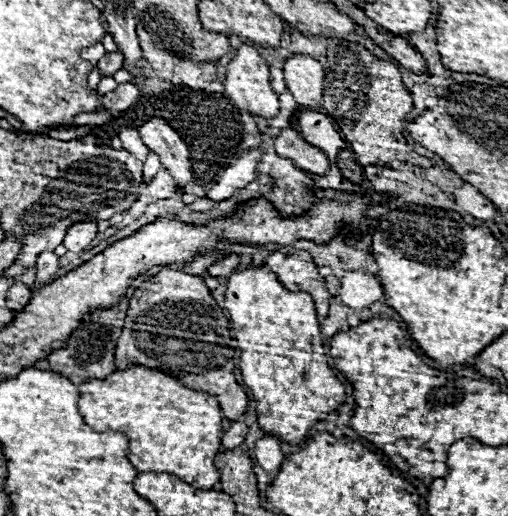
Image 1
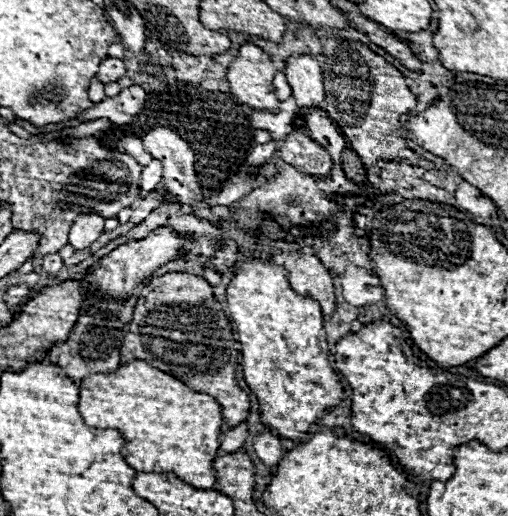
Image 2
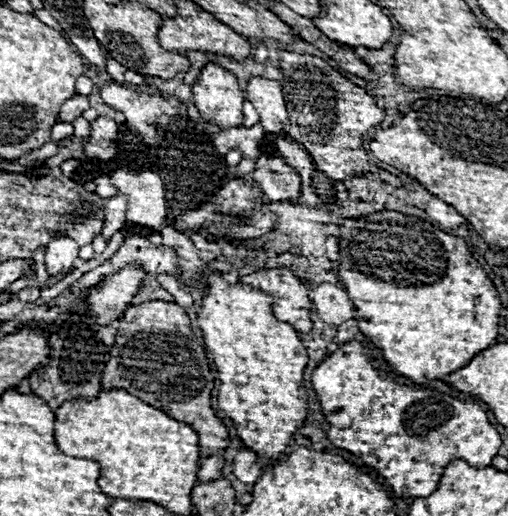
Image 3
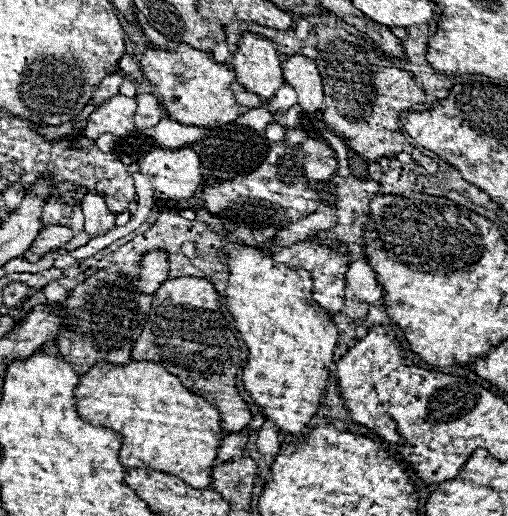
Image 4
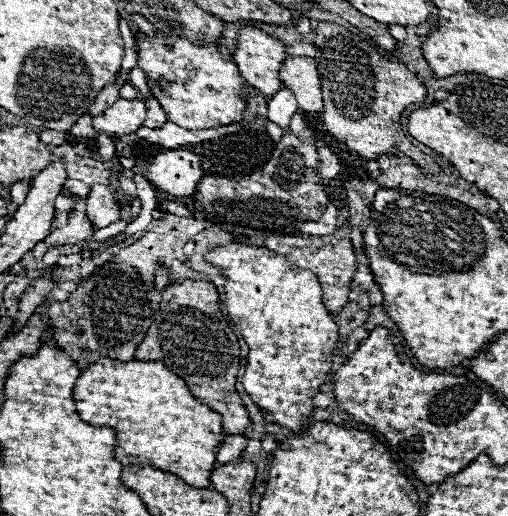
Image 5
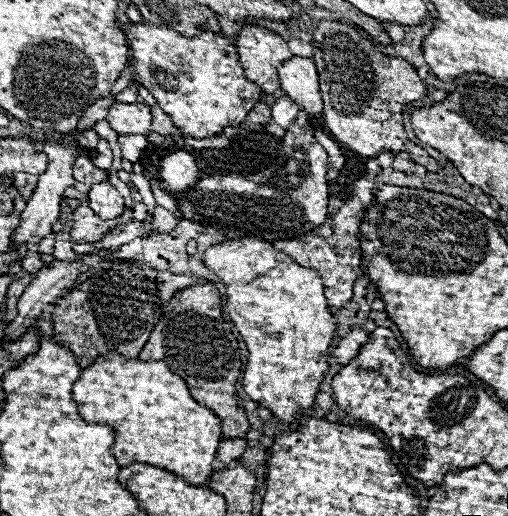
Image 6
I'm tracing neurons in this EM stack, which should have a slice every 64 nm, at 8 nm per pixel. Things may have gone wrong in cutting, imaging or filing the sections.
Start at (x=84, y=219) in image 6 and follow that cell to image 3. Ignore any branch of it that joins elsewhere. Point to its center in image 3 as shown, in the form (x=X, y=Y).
(x=9, y=272)

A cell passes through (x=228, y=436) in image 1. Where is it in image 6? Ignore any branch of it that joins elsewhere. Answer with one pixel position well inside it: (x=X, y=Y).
(x=231, y=449)

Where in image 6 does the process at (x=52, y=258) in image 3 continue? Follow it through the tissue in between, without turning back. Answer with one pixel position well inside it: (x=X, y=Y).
(x=104, y=200)

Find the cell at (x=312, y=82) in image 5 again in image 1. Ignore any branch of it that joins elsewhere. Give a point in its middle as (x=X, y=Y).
(x=304, y=75)

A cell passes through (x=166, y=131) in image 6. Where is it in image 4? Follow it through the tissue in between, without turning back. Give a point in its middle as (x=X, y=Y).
(x=150, y=114)

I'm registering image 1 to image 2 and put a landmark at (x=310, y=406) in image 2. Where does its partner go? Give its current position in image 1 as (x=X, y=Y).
(x=310, y=406)

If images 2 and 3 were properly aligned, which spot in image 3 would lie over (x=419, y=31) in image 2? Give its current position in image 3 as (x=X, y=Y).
(x=379, y=48)

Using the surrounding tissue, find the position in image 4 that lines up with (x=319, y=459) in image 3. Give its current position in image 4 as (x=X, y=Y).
(x=341, y=439)

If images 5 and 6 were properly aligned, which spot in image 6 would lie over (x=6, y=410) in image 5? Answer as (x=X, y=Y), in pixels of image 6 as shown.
(x=6, y=410)

